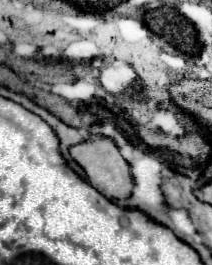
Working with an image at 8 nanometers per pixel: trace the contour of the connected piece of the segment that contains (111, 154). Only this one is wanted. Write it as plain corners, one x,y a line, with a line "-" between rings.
101,137
99,141
87,141
71,149
73,159
89,175
89,183
113,199
125,199
131,189
131,175
125,159
111,143
111,139

